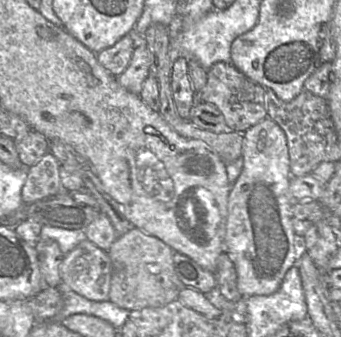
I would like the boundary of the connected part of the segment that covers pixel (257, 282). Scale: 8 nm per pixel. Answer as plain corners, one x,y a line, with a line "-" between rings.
266,117
242,135
243,167
239,177
231,184
229,192
224,252
234,263
238,290
244,298
247,298
254,295
271,295
276,292
288,269
297,264
306,251
306,246
303,237
295,234
291,220
293,204
289,194
291,172
284,131
275,121

